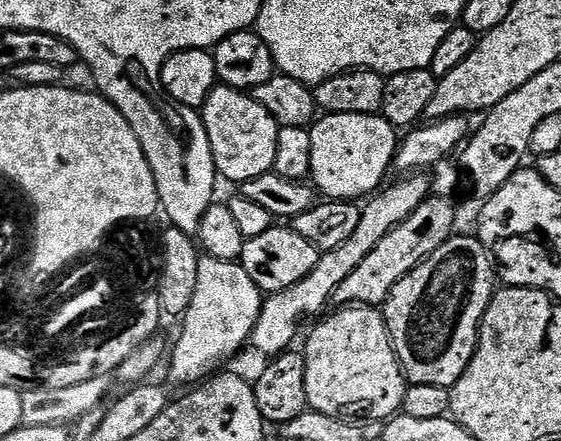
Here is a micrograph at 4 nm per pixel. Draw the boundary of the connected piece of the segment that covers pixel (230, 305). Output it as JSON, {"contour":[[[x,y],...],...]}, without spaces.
{"contour":[[[202,256],[195,296],[191,296],[191,308],[183,315],[185,327],[167,358],[170,380],[185,387],[200,384],[214,373],[213,366],[235,357],[252,339],[262,301],[263,292],[247,276],[240,261],[220,262],[218,258]]]}

